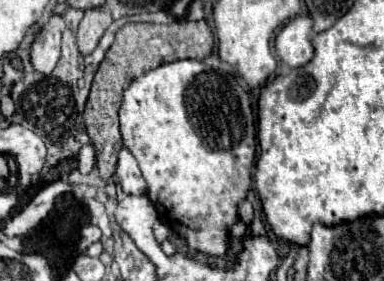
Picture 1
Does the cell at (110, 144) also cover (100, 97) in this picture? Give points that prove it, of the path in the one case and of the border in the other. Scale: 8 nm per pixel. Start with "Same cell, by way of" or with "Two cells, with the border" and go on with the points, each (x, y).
Same cell, by way of (105, 120)

